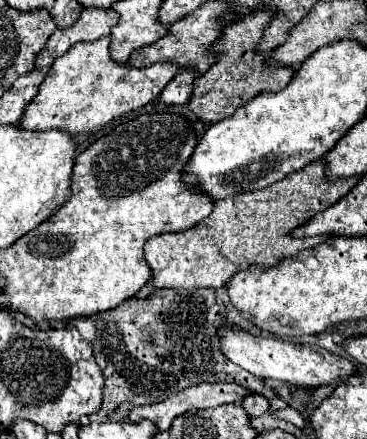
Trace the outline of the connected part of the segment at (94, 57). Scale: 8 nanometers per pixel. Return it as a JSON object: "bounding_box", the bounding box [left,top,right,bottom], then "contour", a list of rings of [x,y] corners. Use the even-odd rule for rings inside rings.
{"bounding_box":[18,36,178,136],"contour":[[[104,36],[96,42],[78,42],[64,56],[56,58],[48,76],[40,84],[36,98],[24,108],[24,114],[18,122],[18,126],[22,130],[40,130],[40,132],[42,130],[64,130],[72,136],[96,132],[102,126],[114,122],[116,118],[156,100],[158,94],[164,90],[164,86],[172,80],[172,76],[176,72],[178,72],[178,68],[172,62],[152,64],[148,68],[130,68],[128,62],[126,64],[114,64],[110,58],[110,50],[108,50],[108,36]]]}

